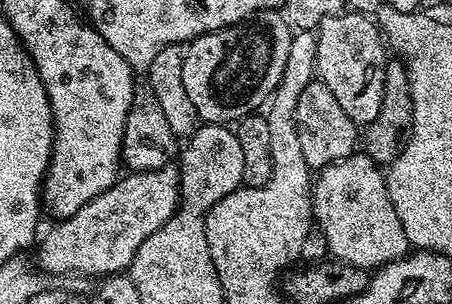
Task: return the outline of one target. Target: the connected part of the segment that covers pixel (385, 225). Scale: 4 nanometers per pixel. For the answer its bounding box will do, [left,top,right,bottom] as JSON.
[312,153,410,272]

